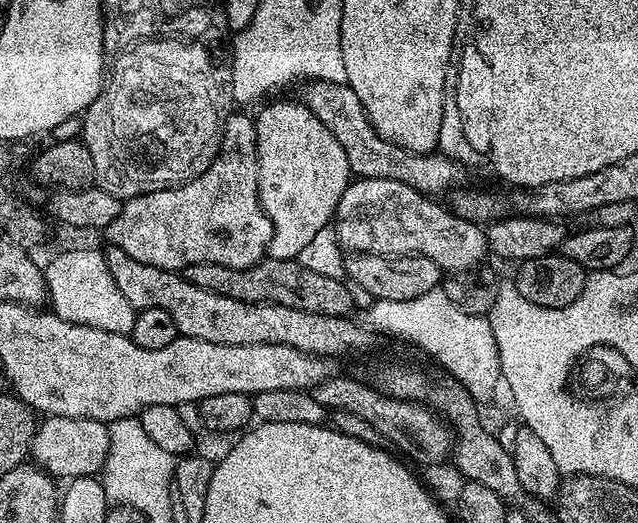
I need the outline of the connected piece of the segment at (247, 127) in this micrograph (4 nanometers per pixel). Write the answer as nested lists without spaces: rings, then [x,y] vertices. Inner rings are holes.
[[[234,111],[226,119],[224,124],[224,138],[220,144],[220,153],[214,159],[214,163],[210,163],[210,167],[202,175],[198,175],[193,181],[188,181],[185,185],[177,185],[175,189],[163,189],[162,191],[154,191],[146,195],[138,195],[137,197],[127,198],[121,204],[118,215],[114,219],[114,223],[110,223],[106,230],[106,239],[108,245],[118,247],[122,251],[126,251],[126,255],[130,259],[138,259],[138,263],[146,263],[153,265],[159,269],[171,269],[173,271],[182,271],[187,265],[194,263],[218,263],[222,267],[230,267],[231,269],[248,269],[252,265],[265,260],[268,252],[268,244],[272,238],[272,221],[266,215],[266,211],[262,207],[262,203],[258,199],[258,159],[256,158],[256,123],[251,116],[240,113],[244,111]]]

